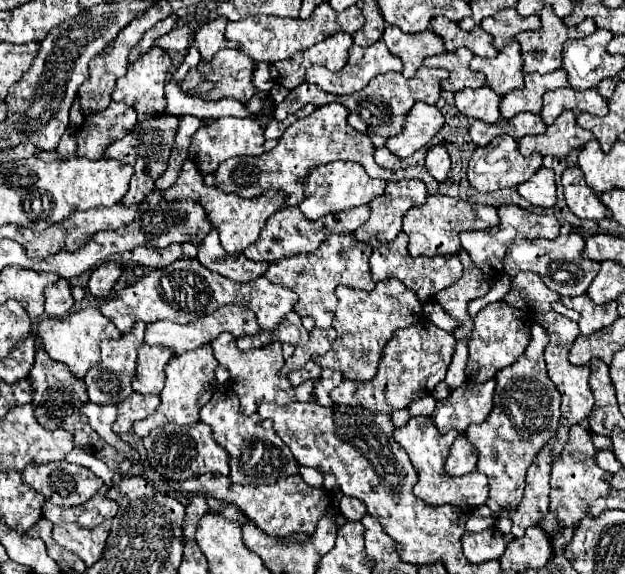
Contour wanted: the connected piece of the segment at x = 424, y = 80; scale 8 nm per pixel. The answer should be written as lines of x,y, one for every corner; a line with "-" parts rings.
422,65
422,67
416,71
416,75
414,75
412,79
404,79
402,73
378,75
378,77
374,77
362,91
358,91
358,93
354,93
354,95
330,95
330,93
326,93
326,91
322,91
322,89
316,89
316,87
310,85
310,83
302,83
302,85
298,85
296,89
292,89
292,91
288,93
288,97
286,97
282,103
276,105
276,109
274,109
274,119
276,119
276,121
282,121
282,119
286,119
288,115
292,115
292,113
288,113
290,109
296,113
298,109
304,107
304,99
300,99
300,91
318,91
318,95
320,95
318,105
320,105
320,107
326,105
326,103
332,103
332,101
342,103
342,105
350,111
350,115
348,115
348,125
350,125
350,127
354,127
356,131
366,133
366,135
376,133
376,135
382,135
382,137
388,139
388,137
392,137
394,133
400,133
400,131
402,131
404,115
406,115
406,111
408,111
416,101
424,101
424,103
428,103
428,105
436,105
436,101
438,101
438,97
440,97
440,93
442,93
442,91
440,91
440,83
442,83
446,77
448,77
448,73
446,73
444,69
432,69
432,67
424,67
424,65

